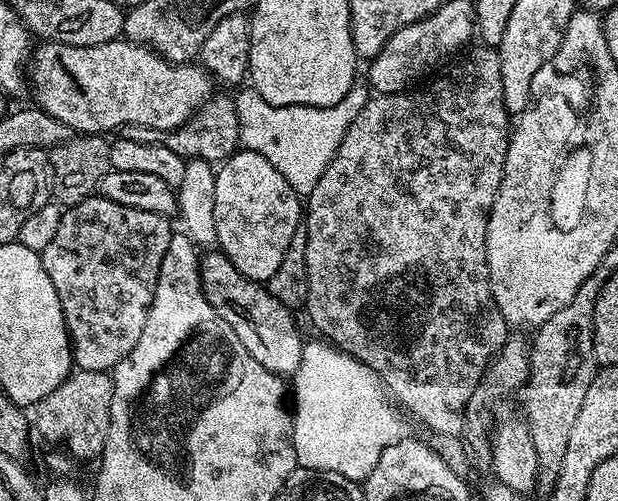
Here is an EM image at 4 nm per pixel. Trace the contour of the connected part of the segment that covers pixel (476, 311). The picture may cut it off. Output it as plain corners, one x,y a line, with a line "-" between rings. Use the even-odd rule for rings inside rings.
475,45
476,48
467,58
459,57
454,67
450,70
450,78
438,78
431,84
427,90
414,90
403,92
401,94
378,94
372,96
364,104
364,108
360,108
360,116
356,116
356,120
352,120
352,124
348,128
348,132
344,132
344,140
340,140
340,148
336,148
336,156
332,156
332,160
328,164
328,168
324,168
324,176
320,176
320,180
316,184
316,188
312,188
312,192
305,199
304,210
304,228
308,232
308,296
306,297
306,305
304,313
310,317
310,322
319,330
321,337
325,341
335,345
338,349
351,354
358,362
363,362
366,367
373,370
379,379
384,383
385,389
399,403
403,402
412,413
416,414
430,429
436,430
436,434
440,436
458,436
463,432
467,425
466,421
466,405
470,403
470,398
474,395
474,390
478,387
482,380
482,375
486,369
490,367
490,361
494,359
498,349
505,344
508,337
508,327
504,316
500,312
500,308
496,304
496,300
492,296
492,288
490,287
490,273
488,272
488,260
486,259
486,233
488,232
488,220
490,219
490,209
496,200
496,192
500,188
500,180
504,172
504,160
508,152
508,144
510,143
510,131
512,129
512,118
508,113
504,102
504,84
500,81
500,56
497,49
492,46

